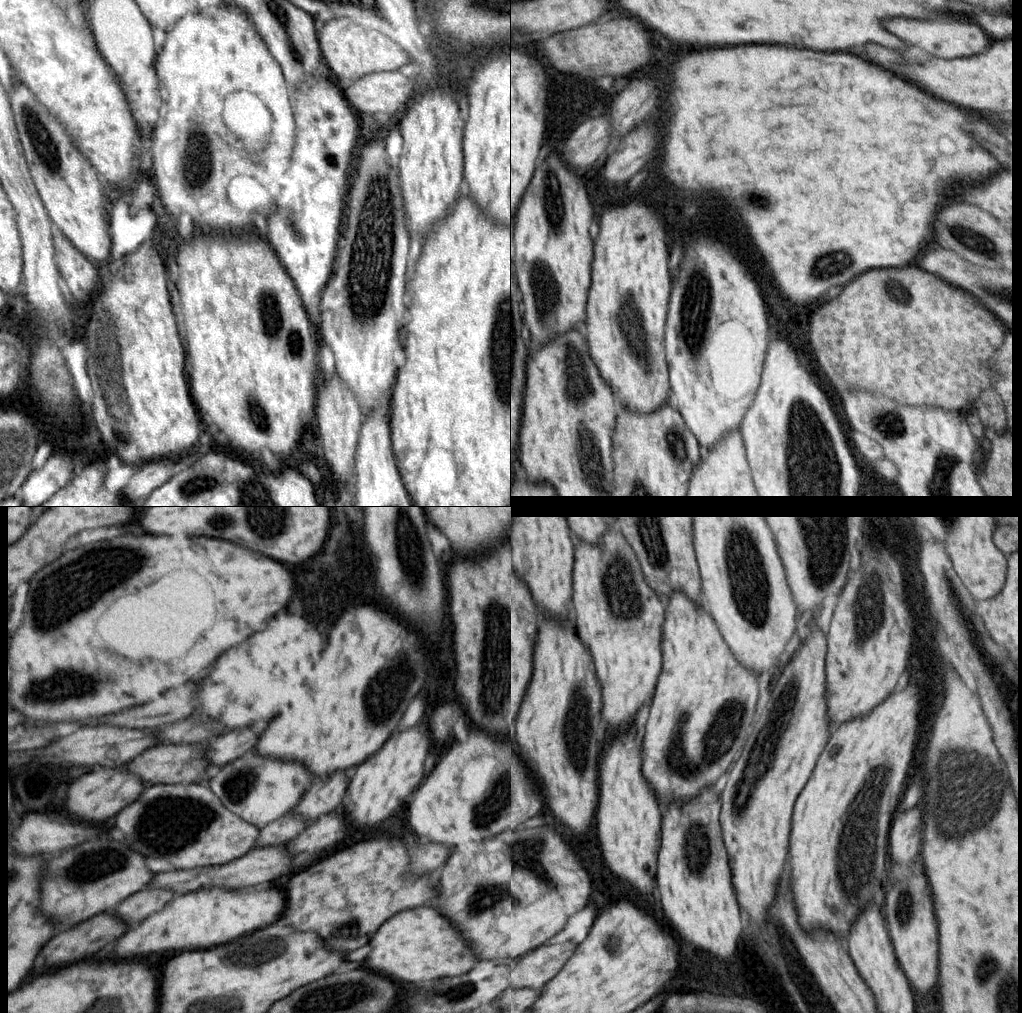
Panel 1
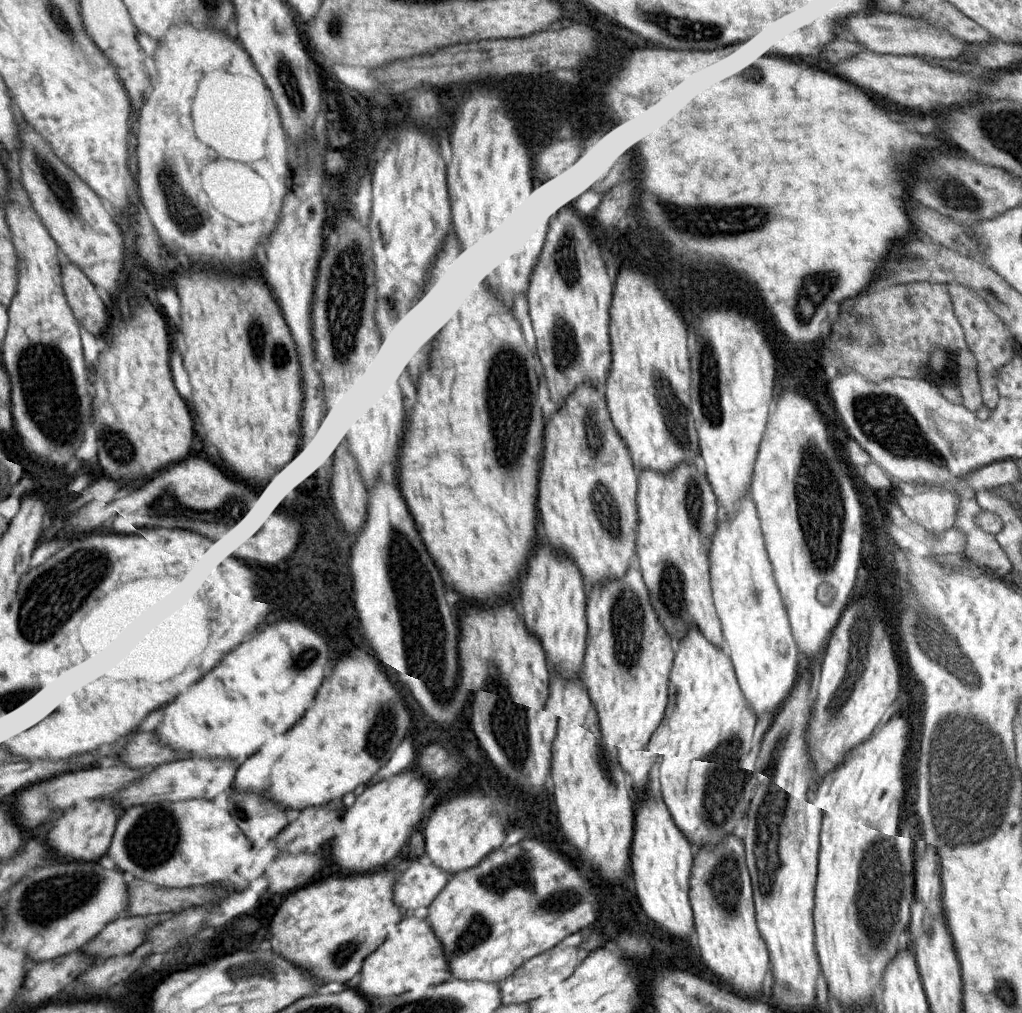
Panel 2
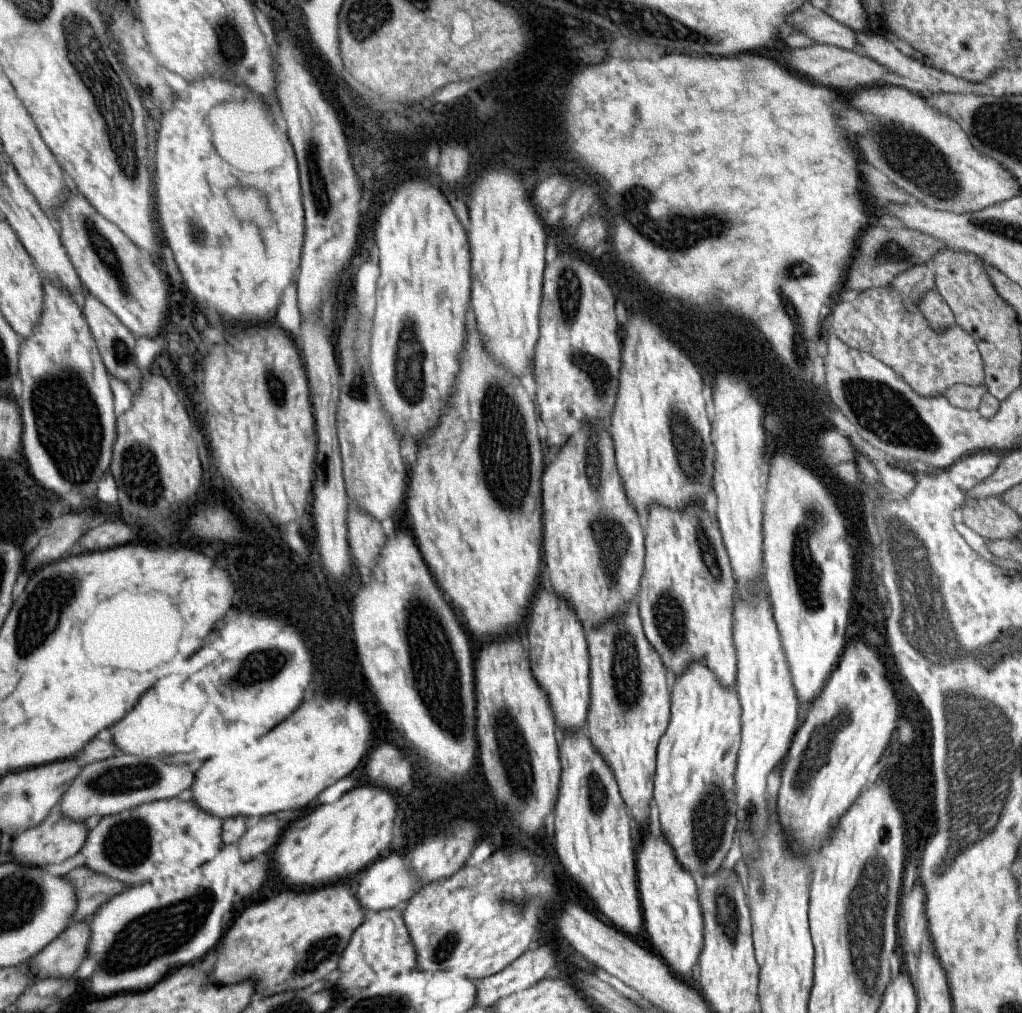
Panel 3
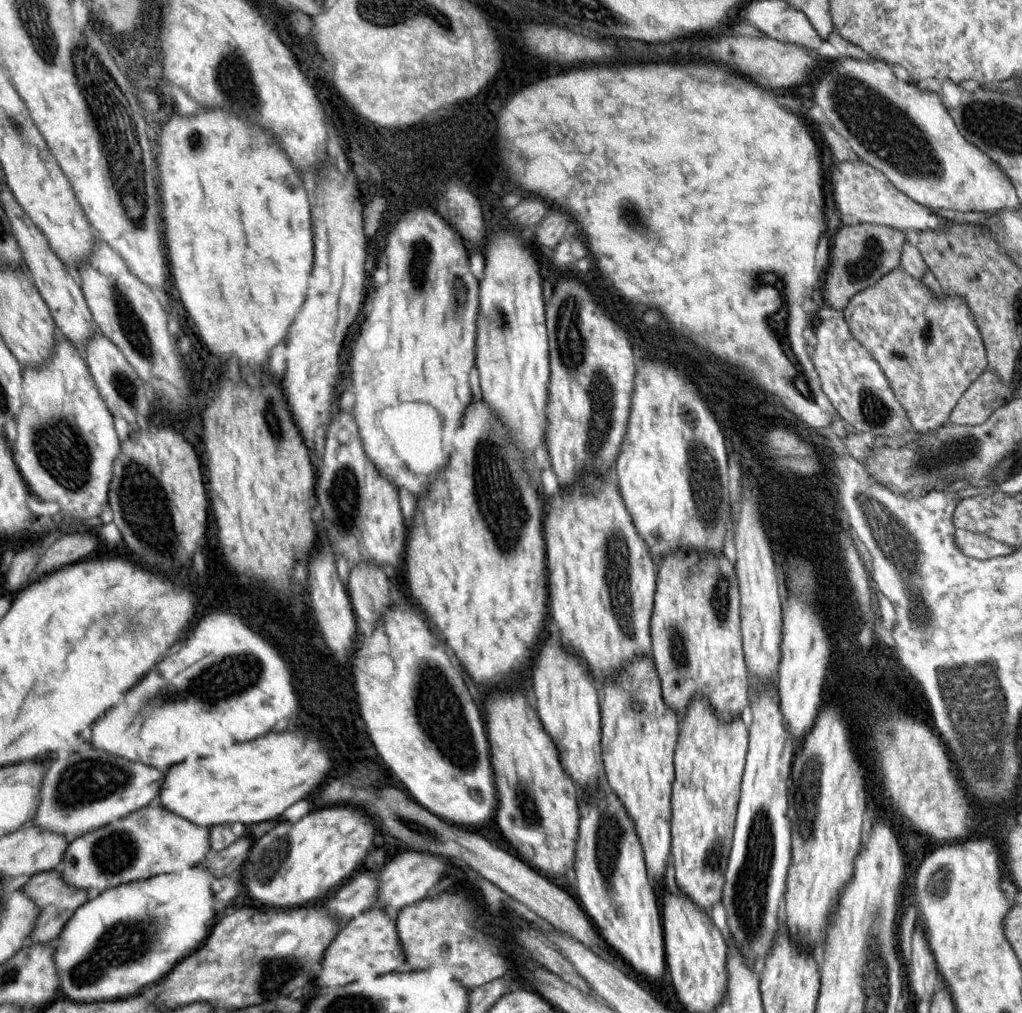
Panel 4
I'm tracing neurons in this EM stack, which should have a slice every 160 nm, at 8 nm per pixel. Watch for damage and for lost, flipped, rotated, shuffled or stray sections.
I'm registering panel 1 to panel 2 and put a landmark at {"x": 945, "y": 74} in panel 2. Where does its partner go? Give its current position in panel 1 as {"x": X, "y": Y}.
{"x": 937, "y": 61}

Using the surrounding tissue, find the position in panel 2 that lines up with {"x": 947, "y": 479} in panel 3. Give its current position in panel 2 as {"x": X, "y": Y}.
{"x": 941, "y": 477}

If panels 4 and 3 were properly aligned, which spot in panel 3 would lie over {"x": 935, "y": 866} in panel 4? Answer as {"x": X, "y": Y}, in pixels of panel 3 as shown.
{"x": 934, "y": 870}

